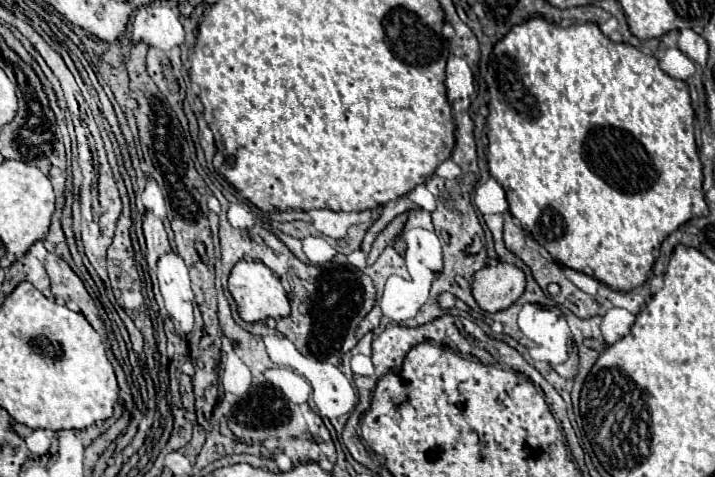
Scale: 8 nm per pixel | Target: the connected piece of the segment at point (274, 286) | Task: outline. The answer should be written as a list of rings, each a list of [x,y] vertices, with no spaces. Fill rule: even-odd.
[[[241,259],[229,275],[229,293],[239,305],[239,315],[245,321],[267,321],[269,317],[287,317],[291,313],[289,309],[289,297],[277,279],[277,275],[263,265],[261,261],[245,261]]]

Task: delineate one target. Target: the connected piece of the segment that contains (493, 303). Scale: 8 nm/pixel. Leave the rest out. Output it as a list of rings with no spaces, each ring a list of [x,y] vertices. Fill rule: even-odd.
[[[509,263],[483,267],[481,271],[475,273],[475,279],[473,279],[473,297],[479,303],[479,307],[489,313],[497,313],[511,307],[523,295],[523,291],[525,291],[525,273],[517,265],[509,265]]]

